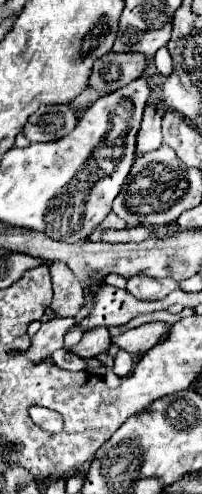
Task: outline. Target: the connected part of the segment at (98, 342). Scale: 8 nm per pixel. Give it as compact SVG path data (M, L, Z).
M99 326L99 328L87 330L87 332L83 334L81 342L71 348L71 352L77 354L79 358L91 358L91 356L99 356L99 354L107 352L109 346L111 346L109 328Z

